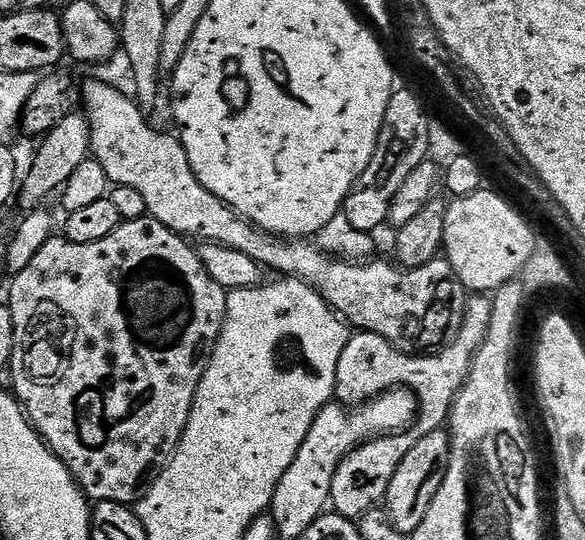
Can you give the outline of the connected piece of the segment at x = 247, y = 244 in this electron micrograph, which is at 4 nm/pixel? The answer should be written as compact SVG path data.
M87 81L81 85L81 105L91 127L91 157L97 163L101 163L101 167L105 167L105 175L109 175L112 186L133 187L133 191L143 196L147 212L153 220L165 223L165 227L188 239L200 237L200 242L224 245L233 251L241 251L241 255L249 255L249 259L263 266L264 270L276 269L284 278L304 281L307 285L315 286L319 294L327 300L327 304L347 322L348 326L364 333L381 335L402 353L430 355L448 345L457 336L463 322L463 314L467 311L469 293L463 288L446 259L436 259L408 270L390 260L387 262L367 259L362 263L356 263L351 259L336 259L331 254L323 252L322 248L315 246L314 249L310 240L286 239L266 233L264 229L257 228L252 221L245 220L236 209L231 208L203 186L197 179L189 163L189 155L185 155L185 147L178 136L171 134L170 137L169 134L154 129L147 122L147 117L143 114L146 112L138 100L128 97L121 90L114 89L103 81Z

